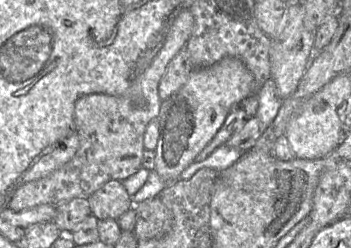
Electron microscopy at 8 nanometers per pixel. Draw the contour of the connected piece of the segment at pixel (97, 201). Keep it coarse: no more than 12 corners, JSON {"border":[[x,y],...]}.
{"border":[[110,180],[88,197],[99,220],[117,220],[134,203]]}

